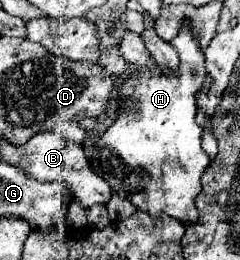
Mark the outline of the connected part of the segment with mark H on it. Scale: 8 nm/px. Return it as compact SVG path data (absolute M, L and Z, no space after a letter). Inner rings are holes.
M187 27L179 31L179 35L171 41L171 45L177 47L181 61L177 71L165 75L161 73L159 67L135 67L135 65L127 67L127 71L123 73L123 83L117 89L117 93L123 95L119 117L97 141L99 151L91 159L91 165L95 173L101 175L111 185L113 193L129 199L139 211L147 213L153 219L159 219L161 215L169 215L181 221L185 227L191 227L197 223L195 197L201 191L201 175L211 163L211 159L201 147L201 127L195 123L195 113L197 113L195 95L201 87L207 87L211 79L205 73L203 51L197 47L197 41L193 39Z

